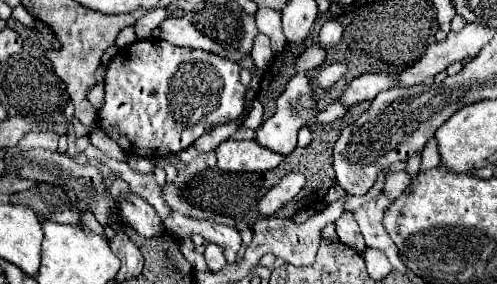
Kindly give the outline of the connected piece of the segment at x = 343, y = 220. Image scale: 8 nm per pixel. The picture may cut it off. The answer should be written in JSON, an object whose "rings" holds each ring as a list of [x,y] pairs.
{"rings":[[[344,212],[344,214],[336,220],[336,234],[338,234],[338,238],[340,238],[344,244],[352,246],[352,248],[358,250],[358,252],[362,252],[364,246],[366,246],[366,244],[364,244],[364,238],[360,236],[360,230],[358,230],[358,224],[356,224],[352,212]]]}

